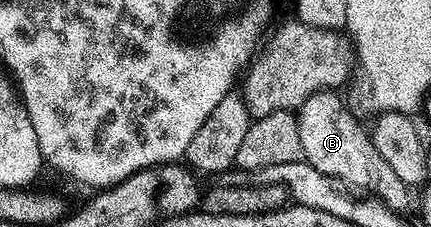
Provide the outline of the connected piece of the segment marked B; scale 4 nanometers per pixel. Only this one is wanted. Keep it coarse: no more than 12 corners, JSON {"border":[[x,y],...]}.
{"border":[[335,90],[297,109],[303,160],[407,210],[412,189]]}

